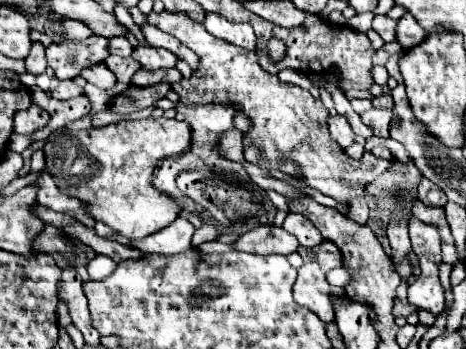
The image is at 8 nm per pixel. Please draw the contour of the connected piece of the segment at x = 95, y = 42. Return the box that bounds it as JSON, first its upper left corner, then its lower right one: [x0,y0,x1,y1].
[46,36,108,78]

